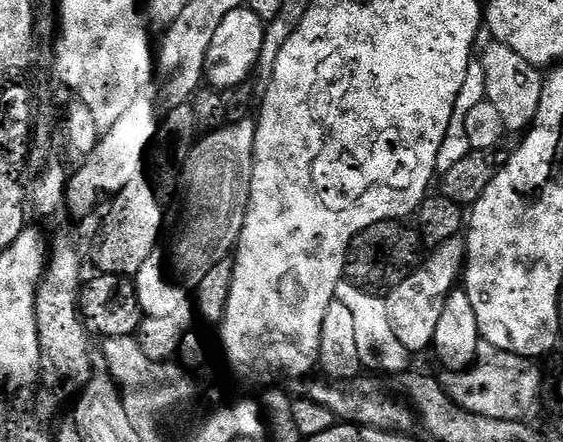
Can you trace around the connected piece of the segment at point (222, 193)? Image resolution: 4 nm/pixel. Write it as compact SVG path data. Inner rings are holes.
M233 120L221 130L216 130L214 134L205 134L194 145L187 167L187 181L184 183L185 194L189 197L189 218L178 224L173 239L169 243L166 241L160 252L149 257L147 264L143 264L143 268L139 268L135 276L137 299L145 318L171 316L171 312L176 312L178 308L186 305L190 301L191 292L196 291L203 276L207 276L207 272L211 272L215 264L226 261L236 251L237 241L243 232L245 217L249 211L256 131L256 121Z

